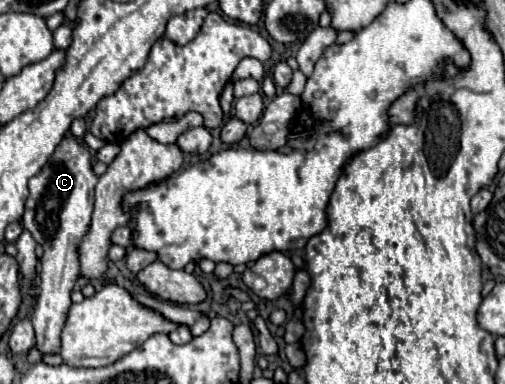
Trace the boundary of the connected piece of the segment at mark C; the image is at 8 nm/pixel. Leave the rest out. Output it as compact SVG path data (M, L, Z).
M66 136L50 162L42 168L38 176L34 176L30 196L26 200L26 212L22 216L24 228L34 236L38 244L44 246L44 254L40 258L42 264L42 294L38 298L36 310L32 314L32 324L36 330L36 346L42 354L58 354L60 352L60 332L72 304L70 292L80 278L80 244L84 234L90 228L90 216L94 206L94 186L96 174L90 166L88 148L78 144L74 136Z

